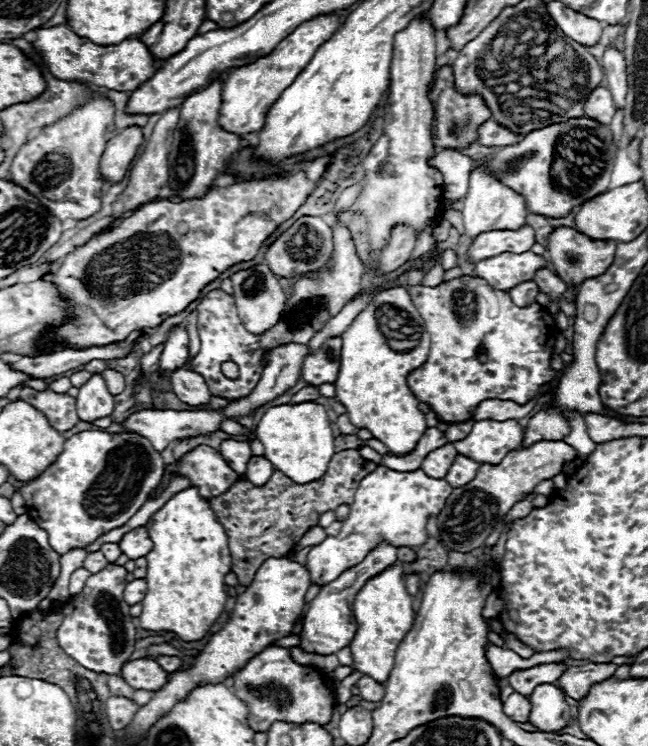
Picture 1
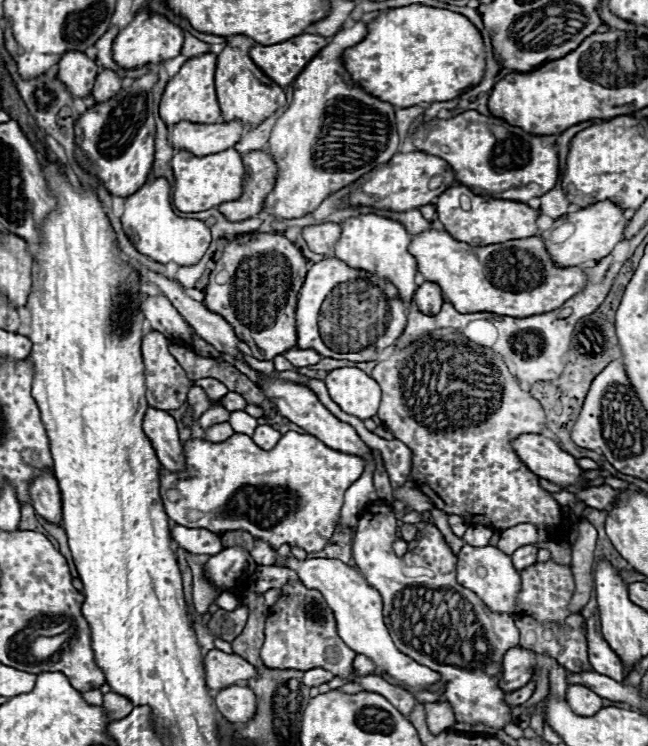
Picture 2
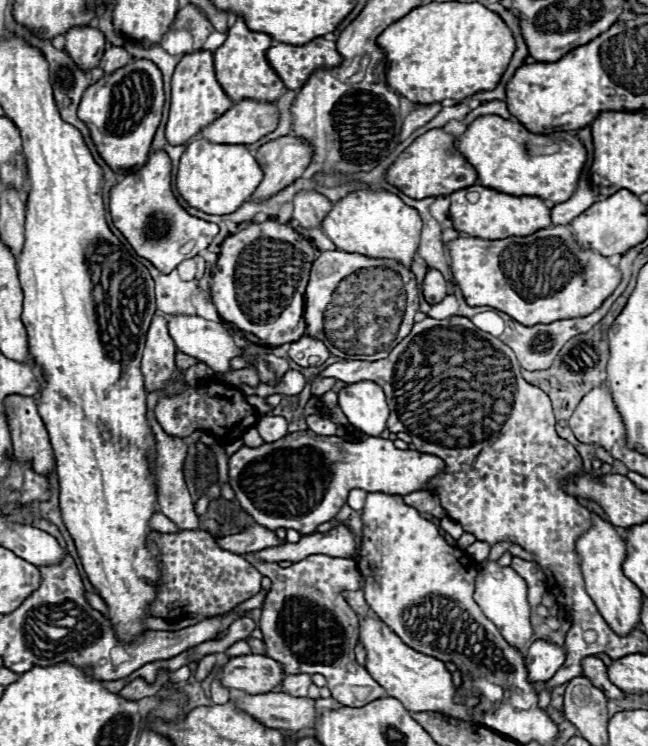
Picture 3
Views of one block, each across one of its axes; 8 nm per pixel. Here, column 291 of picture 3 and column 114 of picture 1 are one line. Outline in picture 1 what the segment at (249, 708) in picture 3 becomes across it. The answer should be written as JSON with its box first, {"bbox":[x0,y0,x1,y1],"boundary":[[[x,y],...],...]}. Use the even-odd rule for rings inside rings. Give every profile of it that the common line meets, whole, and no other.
{"bbox":[106,696,138,730],"boundary":[[[110,696],[106,700],[106,716],[108,716],[108,722],[114,730],[126,728],[132,722],[136,710],[138,710],[138,706],[134,702],[130,702],[128,698]]]}

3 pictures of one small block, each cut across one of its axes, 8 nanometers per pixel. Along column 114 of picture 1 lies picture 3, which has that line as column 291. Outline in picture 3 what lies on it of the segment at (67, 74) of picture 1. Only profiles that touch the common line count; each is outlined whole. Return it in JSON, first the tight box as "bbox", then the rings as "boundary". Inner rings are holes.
{"bbox":[266,38,342,92],"boundary":[[[316,38],[302,46],[276,44],[266,52],[266,56],[276,74],[284,80],[284,86],[296,92],[316,70],[336,68],[342,64],[336,42],[330,42],[326,38]]]}

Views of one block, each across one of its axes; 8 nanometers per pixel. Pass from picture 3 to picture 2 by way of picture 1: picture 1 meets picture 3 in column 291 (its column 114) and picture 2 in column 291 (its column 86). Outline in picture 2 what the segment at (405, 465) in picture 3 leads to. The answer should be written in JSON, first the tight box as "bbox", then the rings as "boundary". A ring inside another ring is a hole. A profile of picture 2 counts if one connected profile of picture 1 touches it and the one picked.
{"bbox":[160,432,366,552],"boundary":[[[286,432],[272,450],[262,450],[246,434],[234,434],[232,438],[220,444],[206,440],[190,440],[184,444],[184,456],[184,472],[160,476],[162,500],[170,520],[190,528],[208,528],[216,534],[224,534],[230,530],[246,530],[254,538],[268,540],[274,548],[278,548],[280,544],[290,544],[300,546],[306,552],[324,550],[328,538],[334,534],[334,528],[338,524],[344,492],[362,476],[366,468],[360,456],[338,452],[322,444],[318,438],[298,432]],[[168,490],[178,490],[182,498],[178,502],[170,502],[166,498]],[[186,510],[200,512],[200,516],[196,520],[188,520]]]}

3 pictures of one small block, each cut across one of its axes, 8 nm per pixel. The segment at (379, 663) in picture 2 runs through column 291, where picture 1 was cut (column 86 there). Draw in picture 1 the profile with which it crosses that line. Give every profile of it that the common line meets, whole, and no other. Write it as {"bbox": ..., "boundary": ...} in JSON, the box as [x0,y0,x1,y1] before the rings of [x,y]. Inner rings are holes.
{"bbox":[84,550,108,574],"boundary":[[[98,550],[98,552],[88,554],[88,556],[86,556],[86,560],[84,560],[84,568],[86,568],[86,570],[90,570],[92,574],[100,572],[106,564],[108,564],[108,562],[106,562],[106,558],[104,558],[104,554],[102,554],[100,550]]]}

